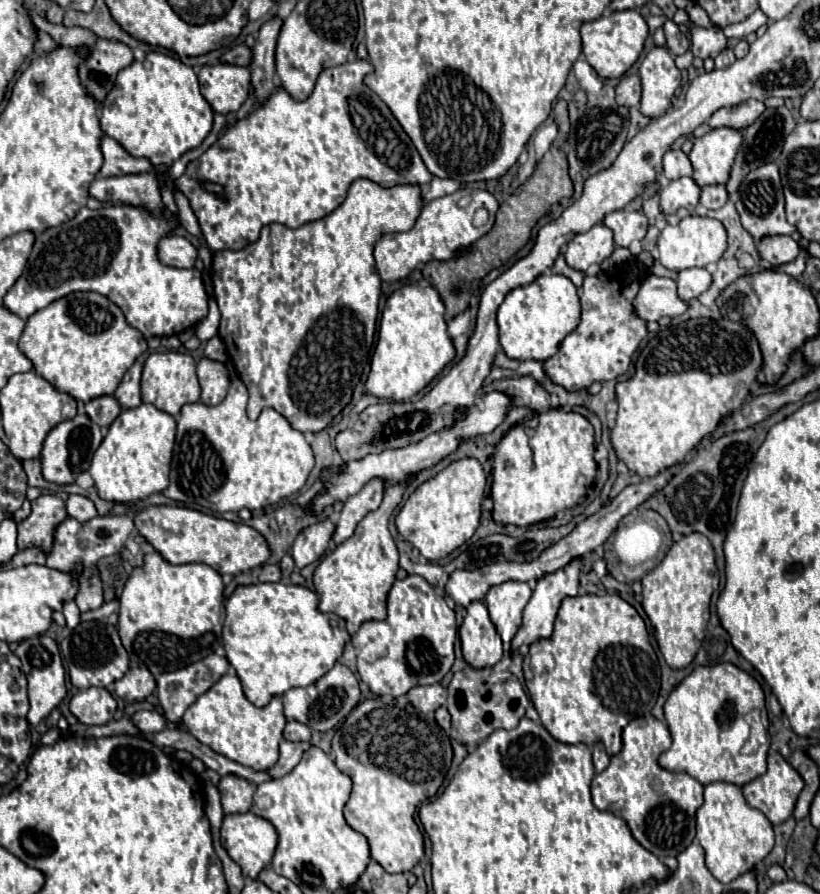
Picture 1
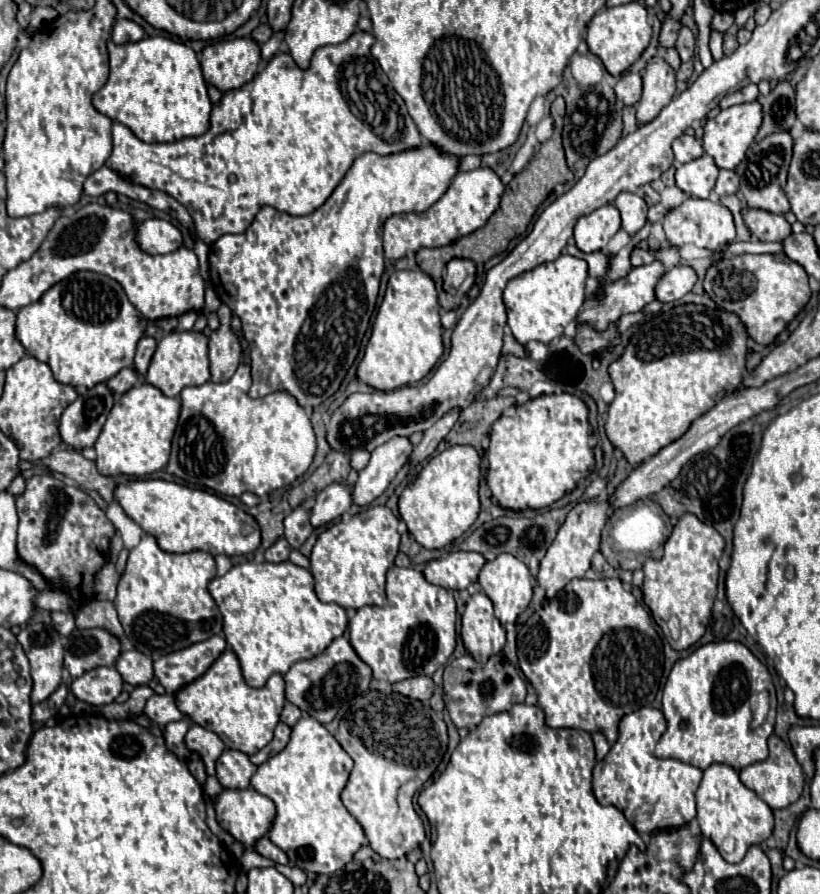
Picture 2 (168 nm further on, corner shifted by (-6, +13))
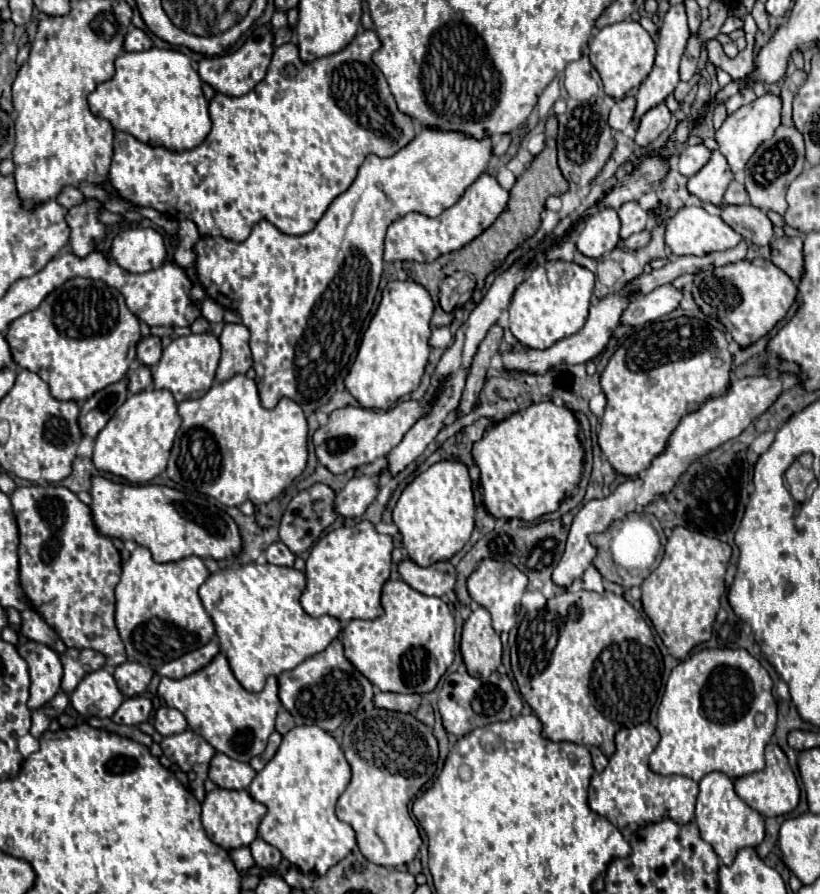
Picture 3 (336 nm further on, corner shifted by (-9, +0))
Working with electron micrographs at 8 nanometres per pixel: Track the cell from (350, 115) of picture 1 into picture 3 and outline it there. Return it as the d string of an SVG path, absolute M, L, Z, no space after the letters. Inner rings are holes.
M362 29L352 39L352 43L348 47L344 47L342 51L338 51L334 55L318 57L318 59L314 59L310 63L302 63L300 55L298 55L298 47L294 43L284 43L284 45L276 47L274 61L270 61L266 77L250 93L246 93L242 97L230 97L230 95L224 95L224 93L216 93L210 99L208 113L210 113L210 119L212 119L212 131L208 133L208 137L206 137L206 141L202 145L198 145L198 147L194 147L190 151L172 151L172 149L166 149L166 147L160 147L160 145L144 143L144 141L136 139L136 137L132 137L128 133L116 131L116 135L114 135L114 157L112 157L112 165L110 165L110 183L118 189L122 199L134 201L140 207L152 207L152 209L156 209L156 211L172 217L172 219L190 219L190 221L194 221L198 231L200 231L200 235L204 235L204 237L226 237L226 239L232 239L232 241L240 243L240 241L244 241L250 235L252 225L256 225L262 219L270 221L276 229L280 229L286 235L304 235L304 233L312 231L314 225L324 215L324 211L328 209L328 205L340 193L344 193L352 185L352 181L354 181L354 177L358 173L358 167L362 165L366 155L376 153L380 157L390 157L398 149L408 145L414 139L414 135L416 135L412 117L402 113L396 107L396 101L390 95L390 89L388 89L388 83L386 83L384 75L372 63L372 53L378 51L380 45L382 45L380 37L376 35L374 29Z

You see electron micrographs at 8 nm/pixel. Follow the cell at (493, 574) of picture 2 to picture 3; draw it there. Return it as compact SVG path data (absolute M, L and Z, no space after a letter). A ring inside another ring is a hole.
M482 559L476 571L472 571L472 575L466 579L468 595L472 597L472 601L476 601L478 605L490 611L492 627L496 629L496 633L510 631L514 627L516 615L520 609L520 599L526 591L526 585L528 585L528 577L518 567L512 567L512 563L494 561L494 559Z

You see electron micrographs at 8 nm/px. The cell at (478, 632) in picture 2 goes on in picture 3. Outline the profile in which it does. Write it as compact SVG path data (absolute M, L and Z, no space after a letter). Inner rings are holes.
M484 607L472 611L470 617L466 619L462 627L460 653L468 673L480 679L488 679L488 675L496 671L496 667L500 665L502 655L500 635L492 629L490 615Z

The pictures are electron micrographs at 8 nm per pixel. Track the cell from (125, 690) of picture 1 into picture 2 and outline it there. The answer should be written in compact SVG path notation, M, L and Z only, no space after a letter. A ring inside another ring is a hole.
M139 650L123 652L115 664L123 682L131 686L143 686L153 680L153 660Z

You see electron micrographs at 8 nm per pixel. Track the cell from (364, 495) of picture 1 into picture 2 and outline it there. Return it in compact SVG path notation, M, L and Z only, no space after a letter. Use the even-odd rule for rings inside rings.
M393 438L383 446L371 452L371 460L367 468L359 472L359 478L353 486L353 504L369 506L375 502L397 476L397 472L405 466L413 446L409 438Z

